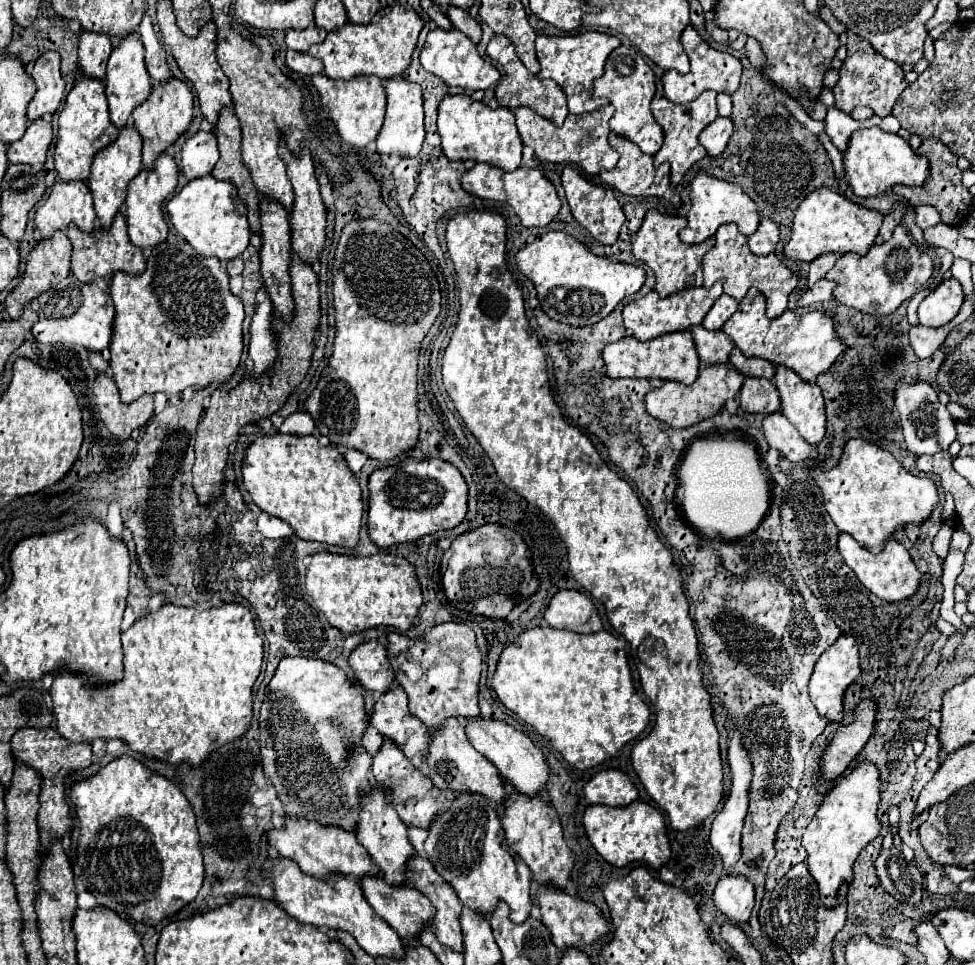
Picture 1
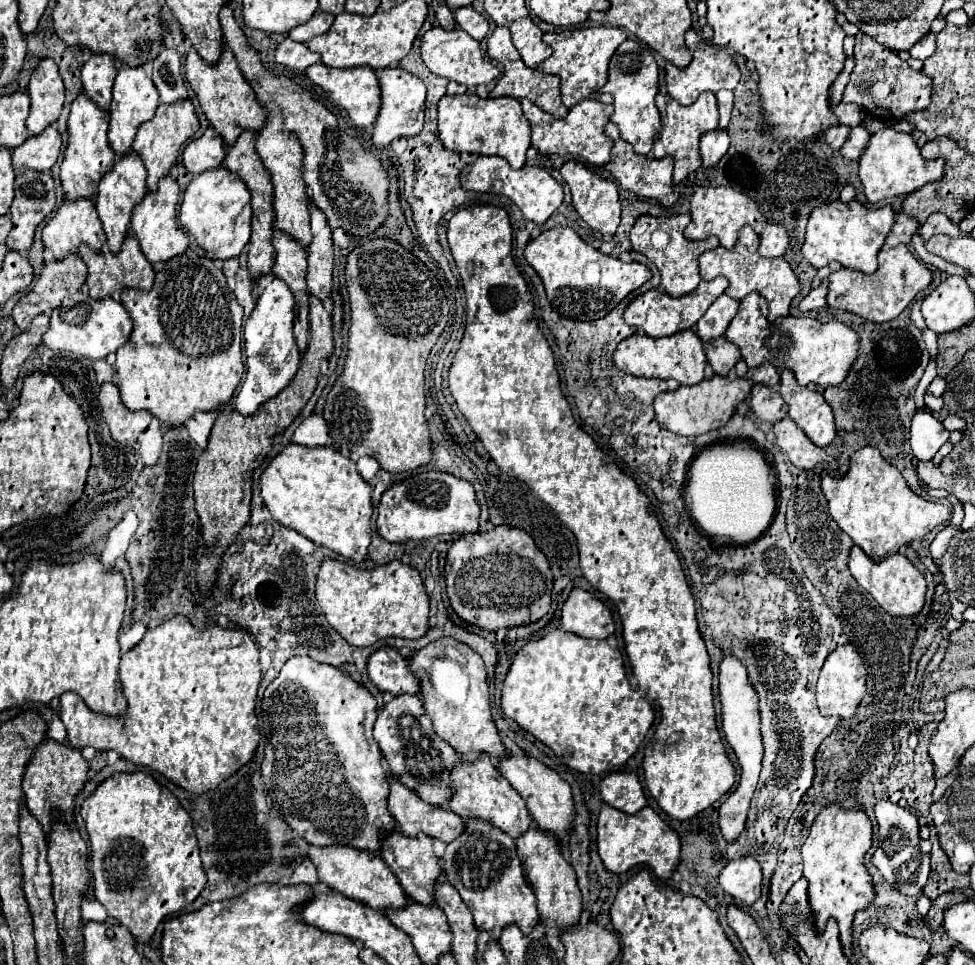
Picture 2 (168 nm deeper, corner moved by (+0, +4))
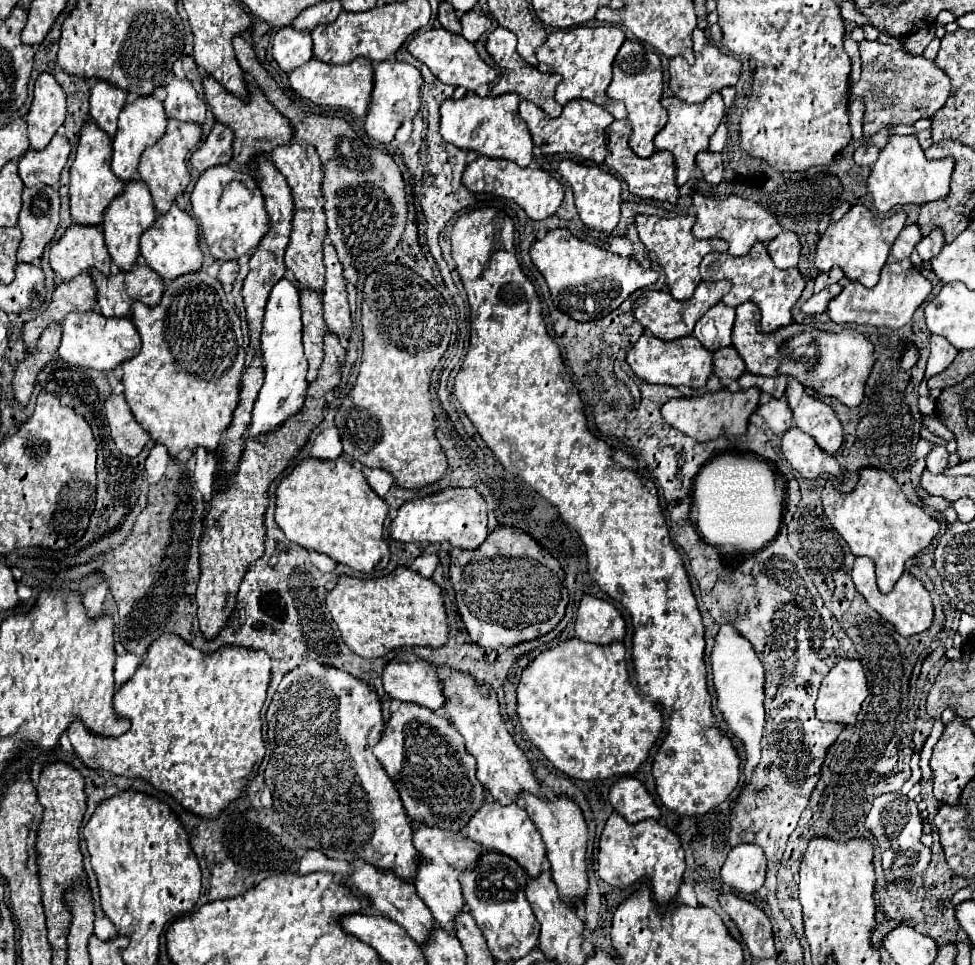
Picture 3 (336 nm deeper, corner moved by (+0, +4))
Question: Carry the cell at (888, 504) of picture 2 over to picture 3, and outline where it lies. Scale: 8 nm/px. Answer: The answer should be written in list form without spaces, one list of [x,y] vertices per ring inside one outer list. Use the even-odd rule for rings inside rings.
[[[867,467],[859,473],[859,483],[853,493],[841,493],[829,483],[821,491],[823,511],[833,529],[847,541],[855,557],[869,557],[875,563],[877,587],[889,593],[905,571],[905,561],[929,547],[939,533],[939,521],[929,517],[923,507],[909,503],[901,487],[885,471]]]

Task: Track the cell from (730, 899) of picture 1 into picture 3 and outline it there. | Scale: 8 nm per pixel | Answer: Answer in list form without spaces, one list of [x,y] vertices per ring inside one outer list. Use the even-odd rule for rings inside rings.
[[[739,843],[729,851],[719,875],[721,881],[733,891],[749,895],[761,889],[765,881],[765,869],[767,859],[761,847],[755,847],[755,843]]]

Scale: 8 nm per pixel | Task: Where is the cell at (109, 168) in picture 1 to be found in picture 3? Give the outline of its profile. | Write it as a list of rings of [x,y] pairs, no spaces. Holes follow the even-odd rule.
[[[141,181],[125,183],[123,193],[105,211],[105,221],[103,221],[107,251],[113,259],[113,263],[121,271],[131,271],[133,265],[137,263],[139,239],[153,225],[155,219],[157,219],[157,213],[155,213],[155,207],[153,207],[153,201],[151,201],[151,195],[149,195],[149,189],[145,187],[145,183],[141,183]]]

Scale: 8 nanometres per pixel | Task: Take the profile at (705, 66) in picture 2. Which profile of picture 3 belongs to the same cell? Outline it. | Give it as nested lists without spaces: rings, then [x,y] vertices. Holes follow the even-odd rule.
[[[701,29],[693,31],[693,49],[695,49],[695,65],[689,65],[683,57],[673,57],[669,63],[671,89],[685,103],[703,103],[711,93],[721,91],[723,87],[733,87],[741,75],[741,61],[721,53],[715,45],[711,45]]]

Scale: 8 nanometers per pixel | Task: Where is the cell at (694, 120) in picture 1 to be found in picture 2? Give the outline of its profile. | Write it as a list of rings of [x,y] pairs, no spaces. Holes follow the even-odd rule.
[[[705,91],[699,95],[699,99],[693,105],[681,105],[675,99],[671,99],[669,95],[657,95],[655,99],[657,109],[661,111],[661,135],[653,145],[651,155],[655,159],[661,159],[665,155],[671,155],[675,159],[675,171],[673,171],[673,181],[679,183],[681,179],[685,179],[689,175],[689,171],[697,169],[701,165],[701,157],[699,157],[699,137],[705,131],[711,131],[717,127],[717,103],[715,103],[715,95],[711,91]]]

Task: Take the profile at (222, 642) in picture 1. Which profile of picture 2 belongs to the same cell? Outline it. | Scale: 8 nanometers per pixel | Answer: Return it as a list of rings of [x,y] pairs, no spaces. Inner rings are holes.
[[[175,615],[175,617],[167,619],[165,623],[159,623],[157,627],[147,629],[143,639],[135,647],[131,647],[127,653],[123,653],[123,657],[121,657],[121,681],[123,681],[125,699],[127,699],[127,711],[121,717],[111,717],[111,715],[89,711],[85,707],[83,699],[73,691],[67,691],[65,695],[59,697],[59,705],[61,705],[61,715],[59,717],[61,717],[63,725],[67,727],[67,739],[73,747],[83,749],[83,747],[91,745],[95,749],[105,749],[105,751],[113,749],[121,757],[125,757],[125,759],[129,759],[137,765],[145,765],[145,767],[151,767],[153,771],[163,773],[169,781],[173,781],[175,785],[181,785],[189,793],[205,793],[209,789],[215,789],[225,777],[235,773],[241,765],[245,765],[253,757],[253,753],[257,749],[257,743],[261,739],[259,723],[257,723],[257,717],[255,717],[255,697],[257,697],[257,687],[259,687],[259,681],[261,681],[261,665],[259,665],[259,647],[245,627],[239,627],[239,625],[221,627],[217,623],[211,623],[211,625],[205,625],[203,629],[197,629],[187,617]]]

